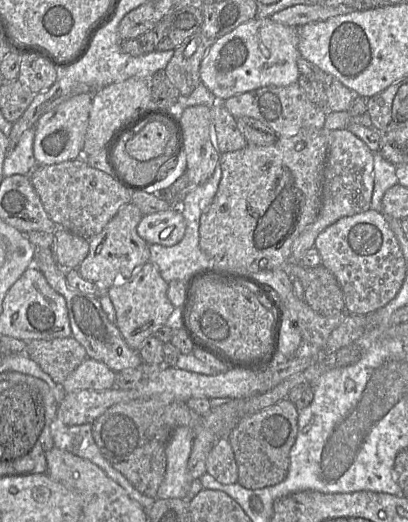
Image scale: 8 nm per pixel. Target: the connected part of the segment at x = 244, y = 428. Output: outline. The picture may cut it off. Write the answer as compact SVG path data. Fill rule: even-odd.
M288 398L243 417L228 434L238 467L237 483L256 490L282 482L289 470L290 451L296 442L299 411Z

